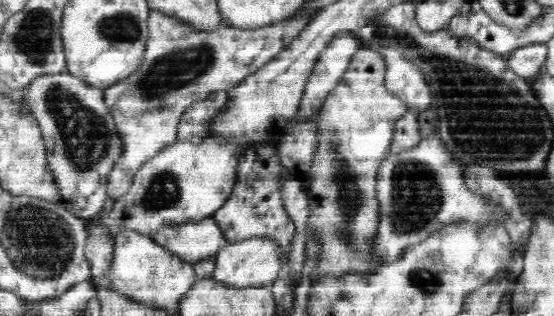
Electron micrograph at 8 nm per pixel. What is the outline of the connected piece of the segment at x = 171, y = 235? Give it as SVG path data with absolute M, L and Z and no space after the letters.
M213 218L187 224L164 225L159 231L153 231L150 237L182 260L192 263L217 255L227 244L223 231Z

